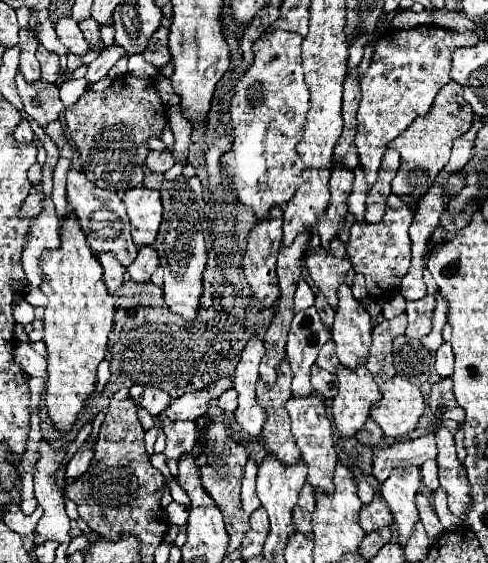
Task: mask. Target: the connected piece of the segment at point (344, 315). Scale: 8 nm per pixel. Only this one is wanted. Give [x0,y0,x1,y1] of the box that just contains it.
[332,284,372,368]

